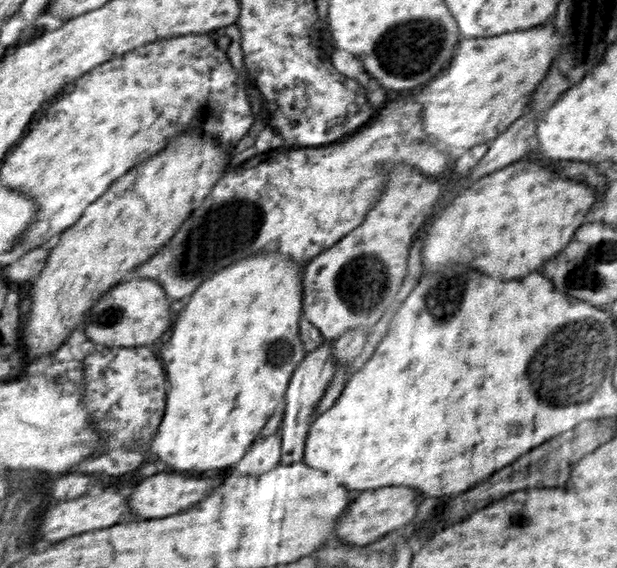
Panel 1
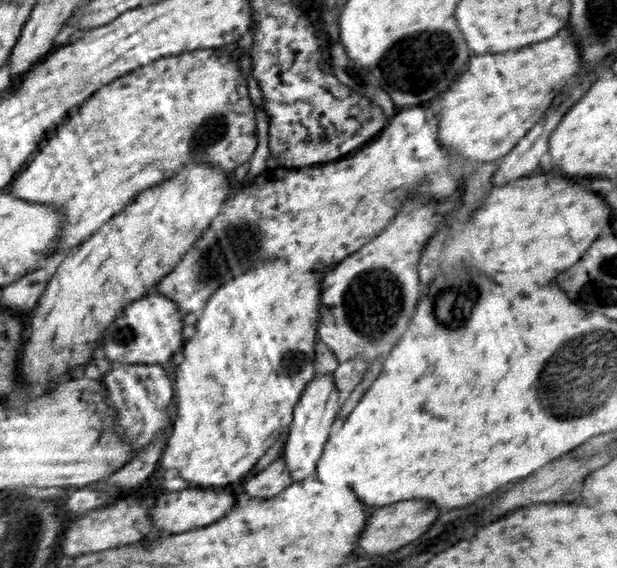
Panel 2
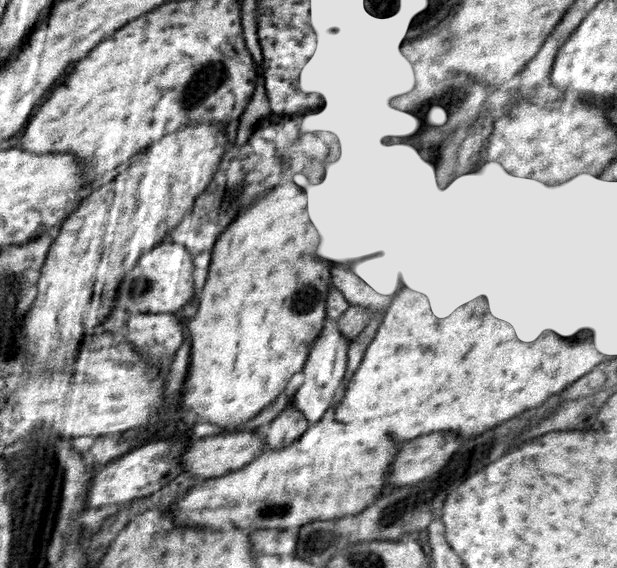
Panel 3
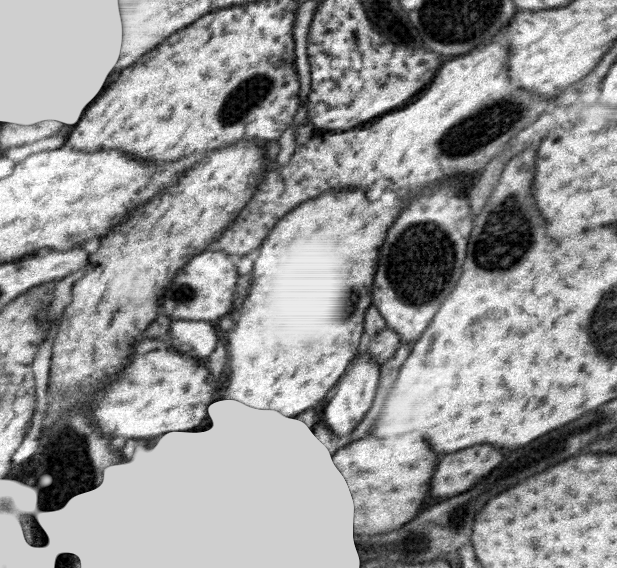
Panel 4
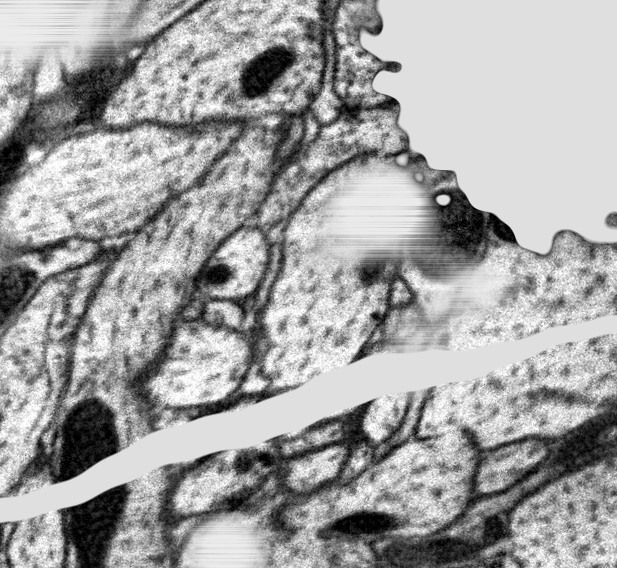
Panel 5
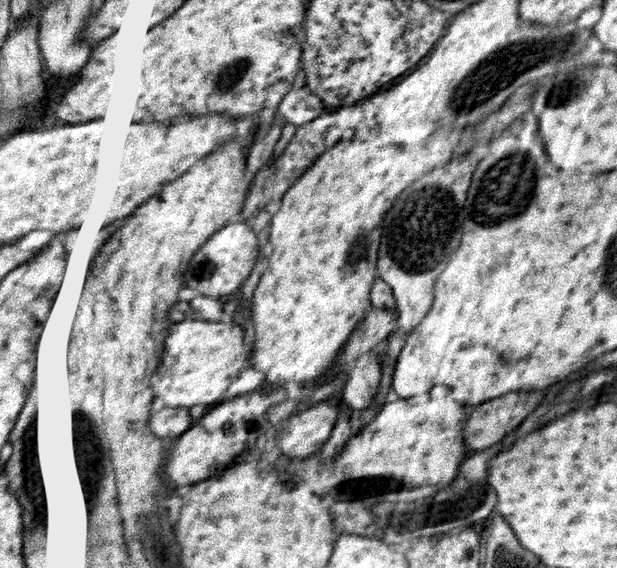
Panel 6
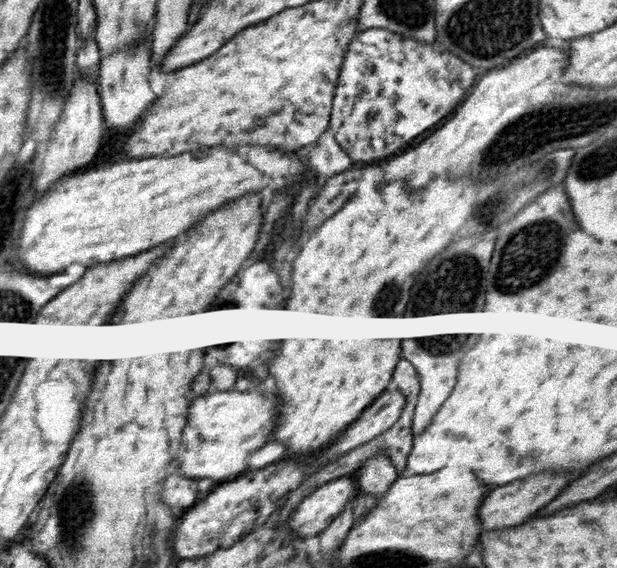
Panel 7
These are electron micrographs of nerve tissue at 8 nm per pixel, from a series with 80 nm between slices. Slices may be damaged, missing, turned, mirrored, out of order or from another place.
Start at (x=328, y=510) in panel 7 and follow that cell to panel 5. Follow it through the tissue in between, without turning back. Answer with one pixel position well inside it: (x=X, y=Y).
(x=308, y=474)

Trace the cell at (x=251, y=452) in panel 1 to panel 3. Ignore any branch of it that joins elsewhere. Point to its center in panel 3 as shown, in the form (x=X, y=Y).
(x=284, y=432)

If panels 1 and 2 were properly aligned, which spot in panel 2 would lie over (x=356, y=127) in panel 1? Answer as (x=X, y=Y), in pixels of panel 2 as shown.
(x=362, y=144)

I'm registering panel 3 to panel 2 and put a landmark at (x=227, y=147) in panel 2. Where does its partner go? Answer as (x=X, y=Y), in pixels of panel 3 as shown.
(x=224, y=92)

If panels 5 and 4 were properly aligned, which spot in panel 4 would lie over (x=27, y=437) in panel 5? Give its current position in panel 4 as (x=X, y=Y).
(x=0, y=459)

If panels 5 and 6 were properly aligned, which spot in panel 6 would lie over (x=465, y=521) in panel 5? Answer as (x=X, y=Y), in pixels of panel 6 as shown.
(x=451, y=481)

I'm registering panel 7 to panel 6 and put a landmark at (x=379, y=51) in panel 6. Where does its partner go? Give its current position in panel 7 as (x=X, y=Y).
(x=399, y=102)

